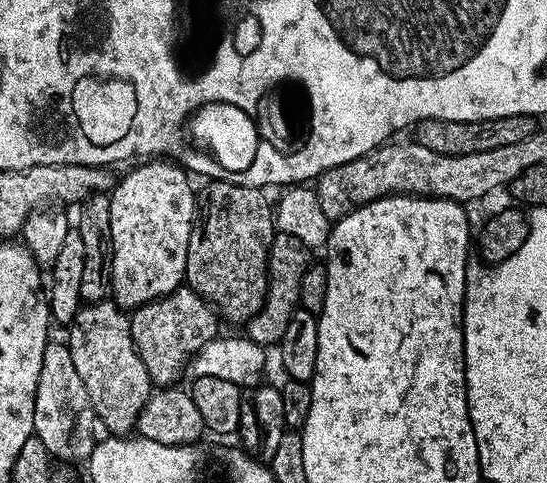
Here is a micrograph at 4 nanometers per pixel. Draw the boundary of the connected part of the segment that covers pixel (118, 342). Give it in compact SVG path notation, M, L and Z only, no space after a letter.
M103 301L101 303L84 303L81 306L80 311L76 315L76 322L71 324L70 330L72 331L66 336L66 342L70 349L70 357L74 357L74 369L78 369L78 377L82 377L82 385L86 385L86 397L90 397L90 405L94 409L99 426L104 427L105 432L111 433L116 437L128 437L136 431L136 422L138 417L142 413L142 409L146 405L146 401L152 396L154 390L154 384L150 373L146 373L146 365L142 365L142 357L138 353L138 349L134 345L134 337L132 336L132 321L126 314L125 308L119 307L115 301Z

